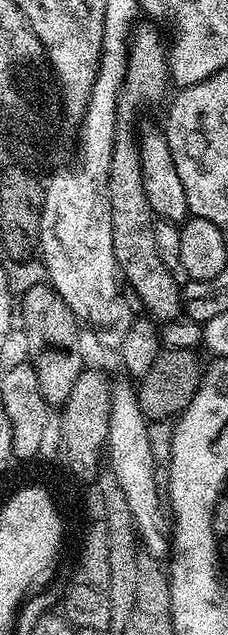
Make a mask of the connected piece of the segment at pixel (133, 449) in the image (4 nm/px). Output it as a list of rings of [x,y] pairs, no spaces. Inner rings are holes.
[[[127,379],[116,380],[112,385],[112,405],[106,456],[110,458],[110,472],[119,484],[134,516],[139,541],[145,553],[155,560],[165,561],[171,555],[172,522],[167,510],[162,490],[158,488],[156,467],[158,461],[153,456],[150,421],[142,414],[136,397],[137,389],[127,384]]]

